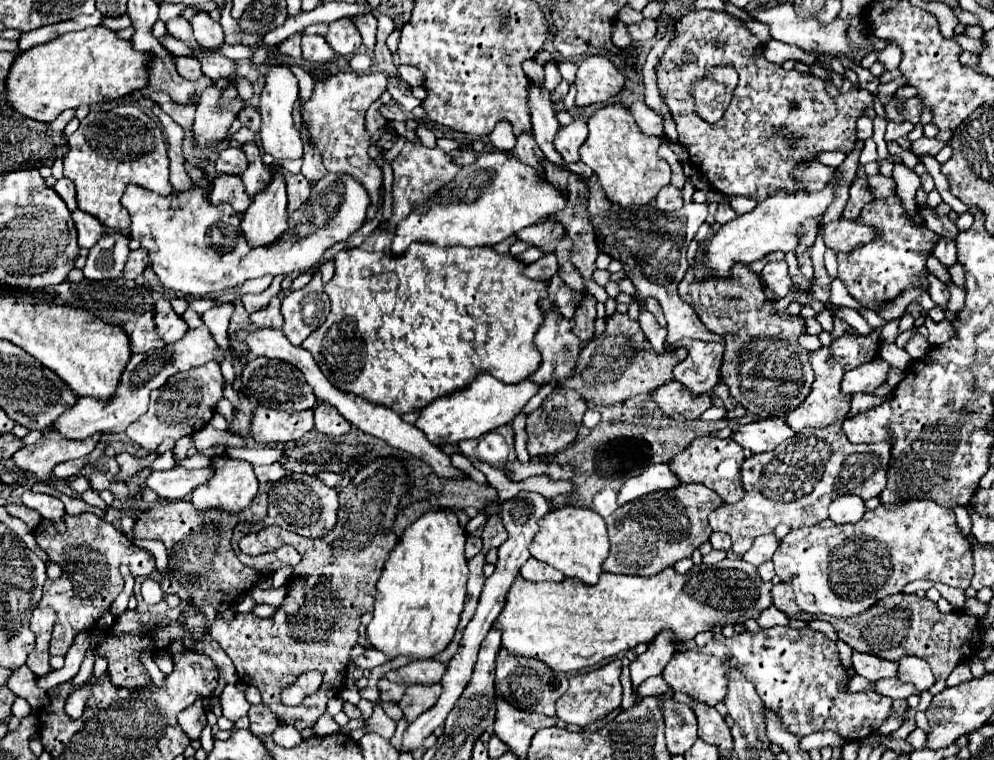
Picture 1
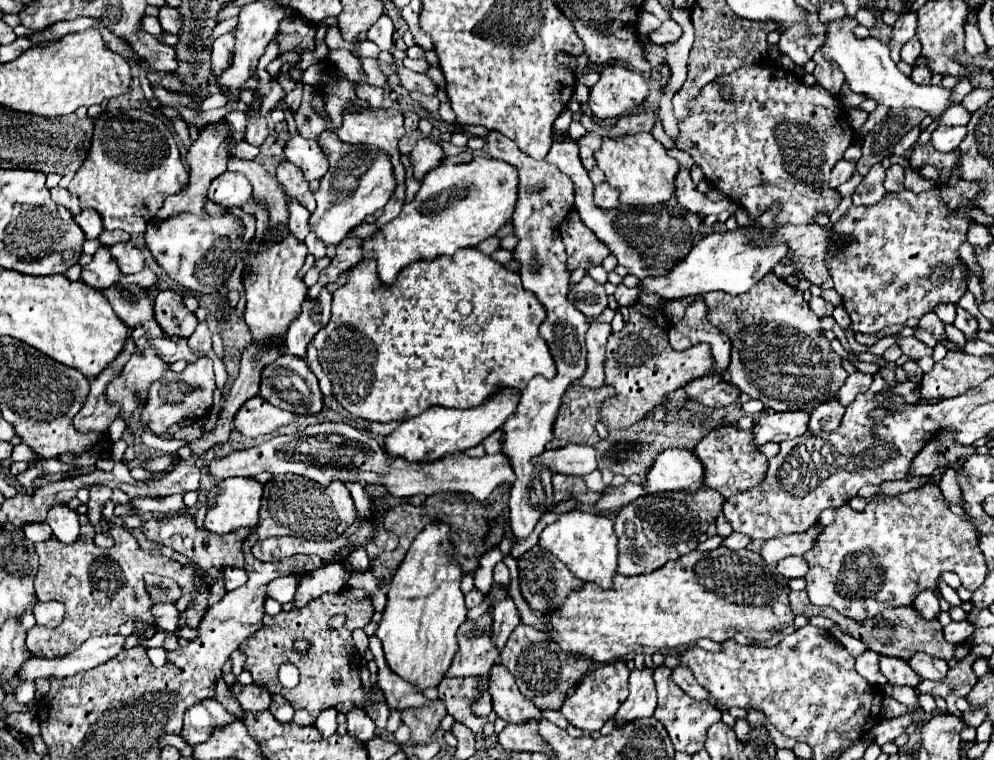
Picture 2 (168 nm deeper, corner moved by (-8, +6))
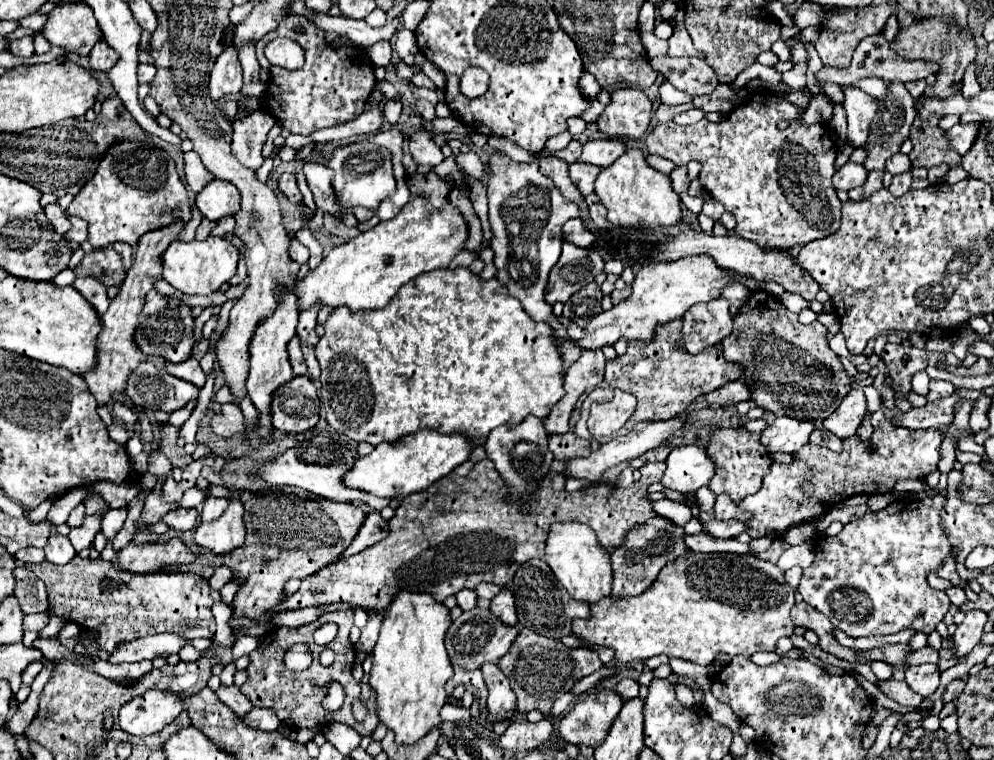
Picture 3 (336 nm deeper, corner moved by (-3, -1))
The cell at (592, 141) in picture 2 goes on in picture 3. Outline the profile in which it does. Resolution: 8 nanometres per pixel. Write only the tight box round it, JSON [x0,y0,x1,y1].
[569,162,599,196]

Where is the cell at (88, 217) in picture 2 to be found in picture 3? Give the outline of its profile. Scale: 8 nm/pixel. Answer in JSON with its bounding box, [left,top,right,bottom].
[65,218,87,242]

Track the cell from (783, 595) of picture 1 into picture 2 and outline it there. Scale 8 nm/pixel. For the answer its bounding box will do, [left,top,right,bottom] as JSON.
[790,590,956,661]

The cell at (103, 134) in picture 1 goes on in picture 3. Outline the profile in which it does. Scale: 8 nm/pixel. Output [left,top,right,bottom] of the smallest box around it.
[67,140,191,248]

